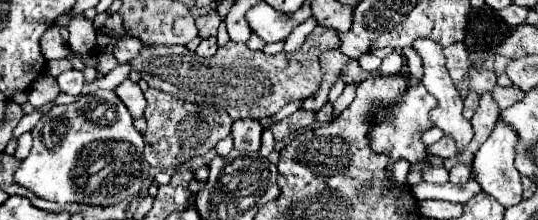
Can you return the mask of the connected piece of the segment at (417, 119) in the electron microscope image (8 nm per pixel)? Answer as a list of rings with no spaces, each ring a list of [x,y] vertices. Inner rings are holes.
[[[416,85],[416,87],[410,87],[404,101],[400,101],[398,105],[394,107],[388,107],[388,109],[382,109],[378,111],[376,115],[376,125],[370,133],[370,145],[374,151],[384,151],[390,155],[390,163],[388,163],[386,169],[388,175],[390,175],[390,181],[394,180],[392,176],[393,164],[399,159],[408,159],[412,163],[418,163],[422,167],[422,179],[428,181],[428,183],[446,183],[448,181],[448,171],[444,167],[432,167],[428,165],[428,159],[426,159],[426,145],[420,141],[420,135],[432,127],[430,123],[430,109],[436,107],[436,99],[424,89],[424,85]]]

